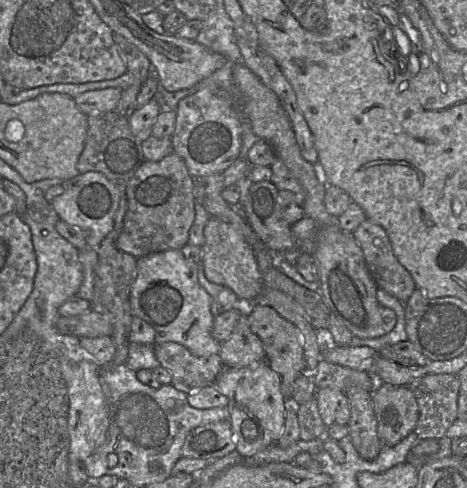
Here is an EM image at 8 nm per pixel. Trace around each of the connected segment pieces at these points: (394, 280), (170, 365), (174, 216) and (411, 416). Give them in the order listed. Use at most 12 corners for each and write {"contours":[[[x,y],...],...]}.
{"contours":[[[367,218],[352,234],[378,288],[405,304],[416,284],[385,229]],[[175,342],[153,347],[171,385],[187,395],[214,385],[219,354],[195,356]],[[175,152],[127,183],[117,249],[141,258],[187,245],[193,182]],[[408,386],[372,392],[378,436],[395,446],[414,432],[419,407]]]}

